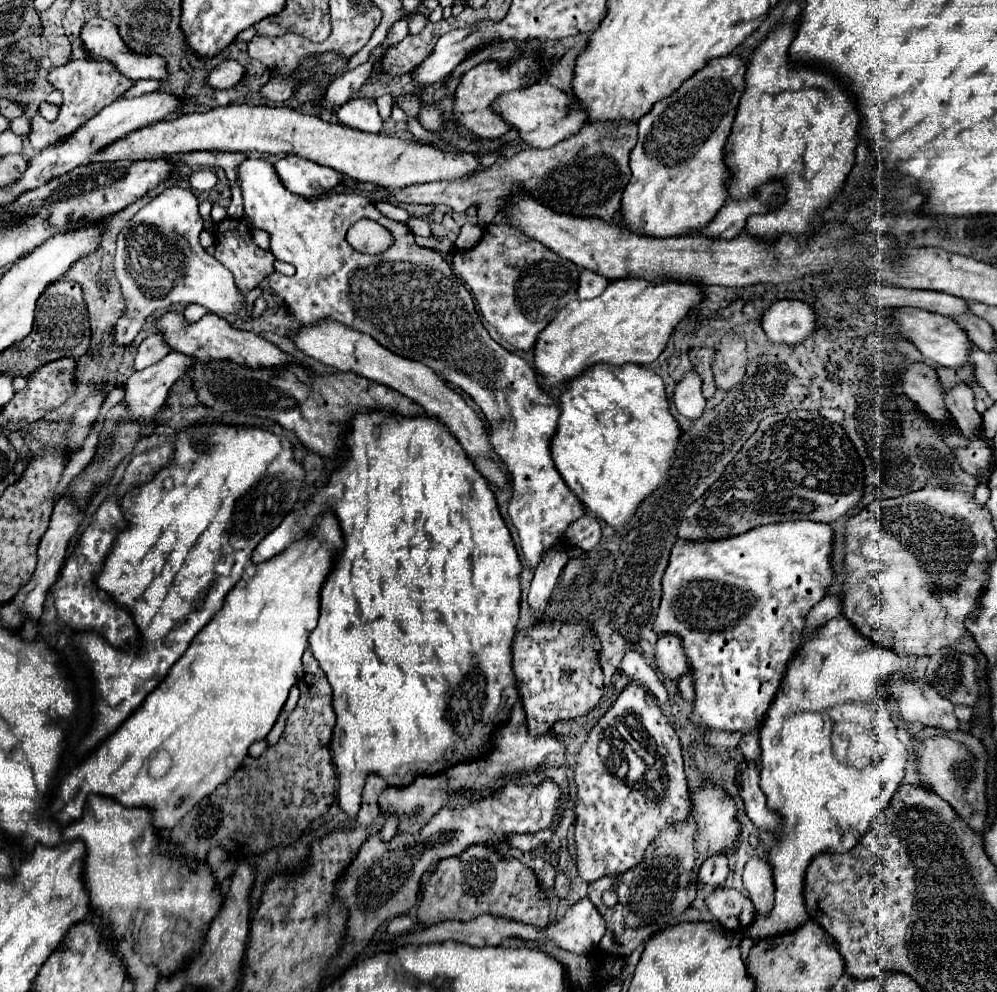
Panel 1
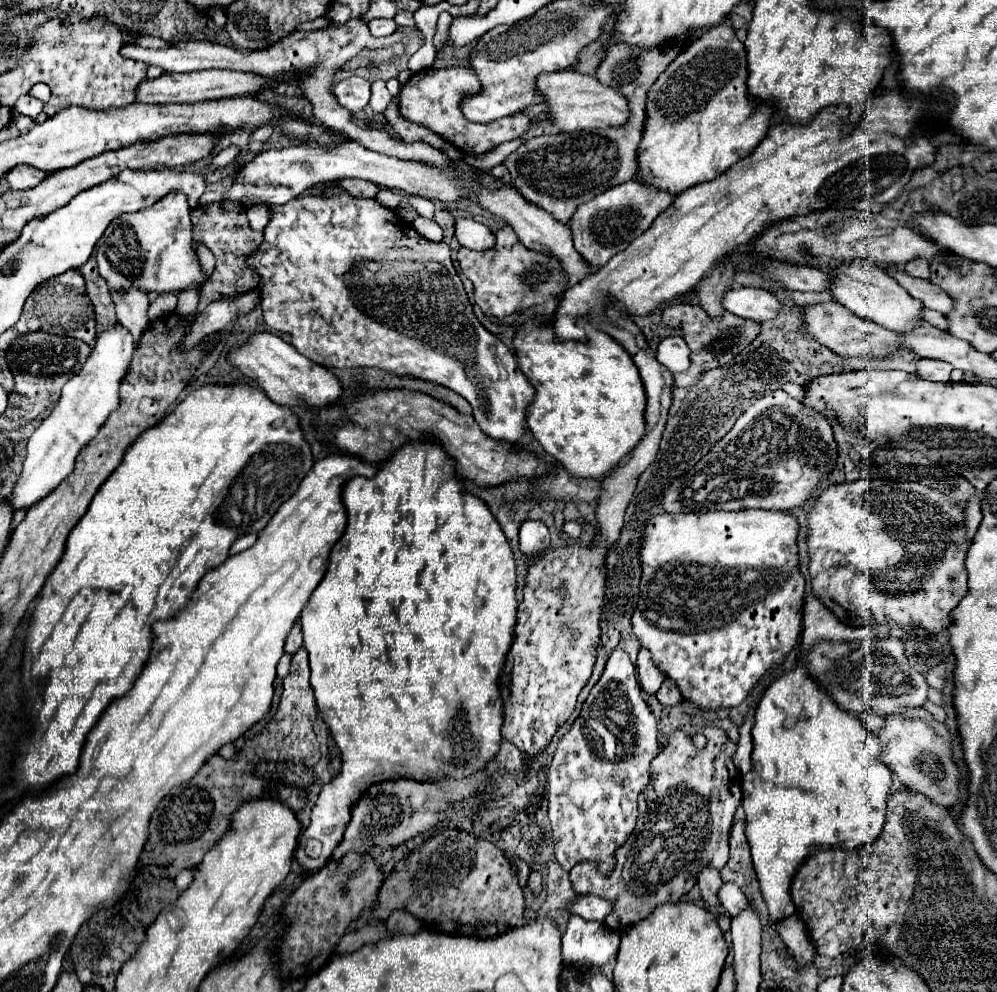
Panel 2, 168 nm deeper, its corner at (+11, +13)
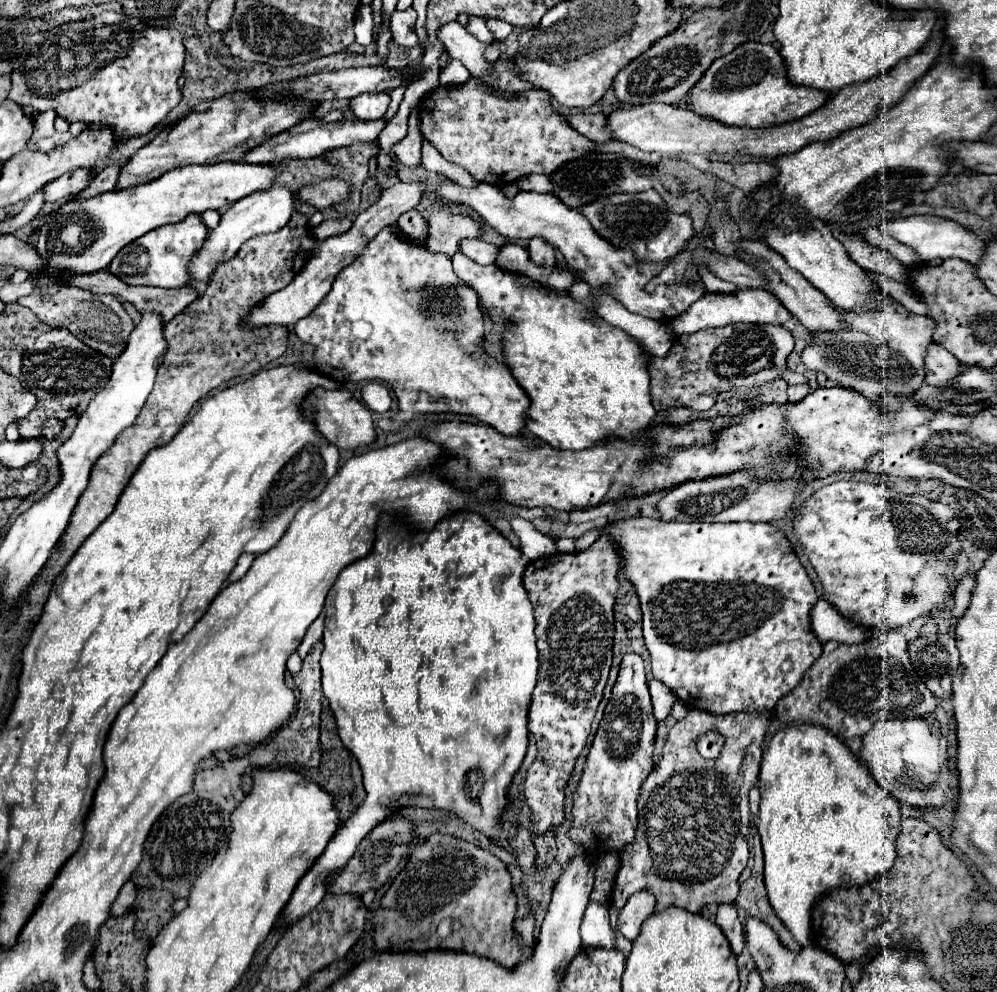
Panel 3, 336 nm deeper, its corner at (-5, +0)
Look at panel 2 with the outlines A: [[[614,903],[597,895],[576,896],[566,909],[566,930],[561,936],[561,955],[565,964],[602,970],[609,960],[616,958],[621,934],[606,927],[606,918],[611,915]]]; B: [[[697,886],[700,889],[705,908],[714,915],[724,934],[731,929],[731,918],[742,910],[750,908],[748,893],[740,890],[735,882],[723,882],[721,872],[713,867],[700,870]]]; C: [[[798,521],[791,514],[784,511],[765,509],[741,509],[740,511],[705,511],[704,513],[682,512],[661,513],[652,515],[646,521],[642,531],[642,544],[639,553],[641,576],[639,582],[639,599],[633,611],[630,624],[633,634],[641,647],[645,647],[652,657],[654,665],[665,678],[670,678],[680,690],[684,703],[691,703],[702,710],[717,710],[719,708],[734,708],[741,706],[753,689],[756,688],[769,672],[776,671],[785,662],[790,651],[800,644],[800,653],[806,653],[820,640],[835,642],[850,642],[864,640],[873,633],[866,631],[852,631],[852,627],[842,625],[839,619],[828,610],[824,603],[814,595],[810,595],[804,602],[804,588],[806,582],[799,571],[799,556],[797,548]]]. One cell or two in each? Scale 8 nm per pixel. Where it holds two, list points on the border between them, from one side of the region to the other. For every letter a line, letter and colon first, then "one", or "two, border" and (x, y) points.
A: two, border (568, 915), (576, 913), (586, 919), (604, 922)
B: two, border (723, 882), (718, 889), (718, 900), (731, 917)
C: two, border (804, 602), (802, 604), (800, 643)

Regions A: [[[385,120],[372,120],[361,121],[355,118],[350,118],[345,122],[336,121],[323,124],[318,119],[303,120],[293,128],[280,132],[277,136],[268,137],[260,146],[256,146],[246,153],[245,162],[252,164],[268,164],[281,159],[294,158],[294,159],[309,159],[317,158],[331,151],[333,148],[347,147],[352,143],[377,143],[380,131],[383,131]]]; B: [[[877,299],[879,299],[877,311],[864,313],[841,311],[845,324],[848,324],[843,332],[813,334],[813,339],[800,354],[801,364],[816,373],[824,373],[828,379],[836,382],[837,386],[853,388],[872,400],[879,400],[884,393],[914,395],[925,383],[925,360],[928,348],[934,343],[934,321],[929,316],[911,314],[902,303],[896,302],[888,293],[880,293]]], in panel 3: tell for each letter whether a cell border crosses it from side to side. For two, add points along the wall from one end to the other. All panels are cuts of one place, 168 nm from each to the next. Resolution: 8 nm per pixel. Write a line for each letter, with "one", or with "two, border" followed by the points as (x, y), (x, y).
A: one
B: one

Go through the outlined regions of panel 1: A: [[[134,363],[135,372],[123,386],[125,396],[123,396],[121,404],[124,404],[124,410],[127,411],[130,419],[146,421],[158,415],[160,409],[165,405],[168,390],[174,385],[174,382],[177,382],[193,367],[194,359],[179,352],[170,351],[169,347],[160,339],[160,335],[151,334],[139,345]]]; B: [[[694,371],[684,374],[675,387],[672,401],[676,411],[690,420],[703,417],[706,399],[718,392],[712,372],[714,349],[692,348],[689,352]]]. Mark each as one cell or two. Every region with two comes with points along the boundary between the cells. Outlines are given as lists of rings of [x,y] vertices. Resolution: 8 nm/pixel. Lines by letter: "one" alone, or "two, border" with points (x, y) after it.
A: two, border (170, 351), (155, 363), (135, 371)
B: two, border (694, 370), (699, 376), (702, 396), (705, 399)

